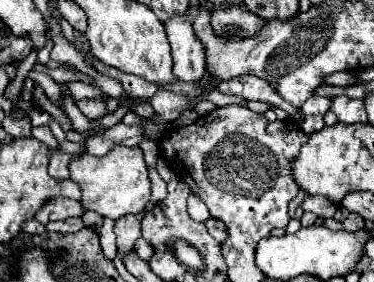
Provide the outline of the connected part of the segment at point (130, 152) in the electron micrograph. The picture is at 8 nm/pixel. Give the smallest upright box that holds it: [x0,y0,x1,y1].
[70,146,150,220]

